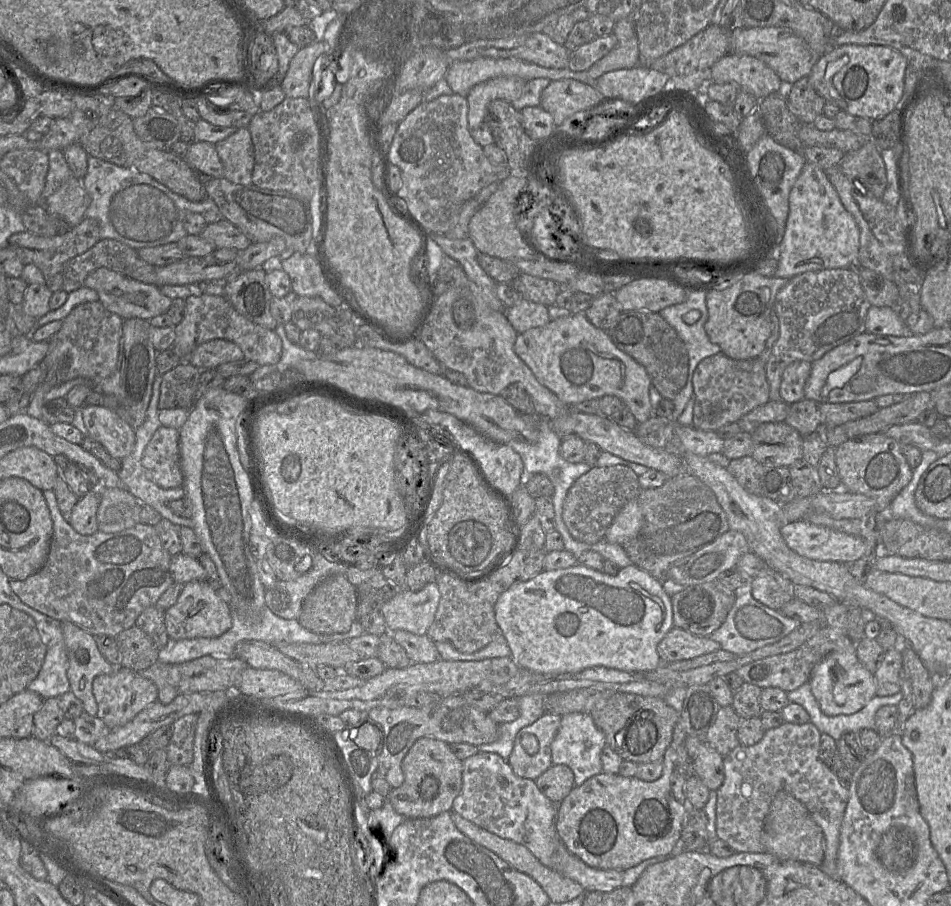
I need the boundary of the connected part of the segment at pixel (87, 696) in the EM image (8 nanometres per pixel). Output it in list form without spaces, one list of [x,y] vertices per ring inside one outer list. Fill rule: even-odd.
[[[61,622],[61,628],[69,660],[67,678],[70,691],[82,702],[84,712],[97,716],[93,680],[99,675],[112,674],[116,667],[102,656],[93,635],[71,622]]]

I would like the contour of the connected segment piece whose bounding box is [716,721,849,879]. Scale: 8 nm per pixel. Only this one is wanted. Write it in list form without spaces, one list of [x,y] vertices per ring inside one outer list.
[[[810,721],[804,724],[785,722],[777,728],[766,730],[762,739],[754,745],[738,745],[729,754],[723,756],[724,781],[716,790],[716,834],[735,852],[764,852],[761,835],[766,817],[775,795],[784,790],[800,801],[814,821],[821,827],[824,836],[824,858],[819,866],[833,879],[838,878],[837,854],[840,842],[840,828],[849,799],[849,790],[843,787],[836,774],[819,757],[820,731]]]

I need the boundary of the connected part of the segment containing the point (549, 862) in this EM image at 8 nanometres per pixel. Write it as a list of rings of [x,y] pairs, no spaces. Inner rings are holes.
[[[479,751],[462,761],[462,789],[452,811],[477,826],[525,846],[544,866],[553,869],[553,852],[561,843],[555,829],[556,808],[532,779],[518,777],[496,753]]]

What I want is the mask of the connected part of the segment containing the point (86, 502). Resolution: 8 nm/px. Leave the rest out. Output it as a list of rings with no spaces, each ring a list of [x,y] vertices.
[[[94,489],[79,498],[72,509],[70,525],[81,535],[92,535],[98,531],[96,514],[100,502],[100,489]]]

